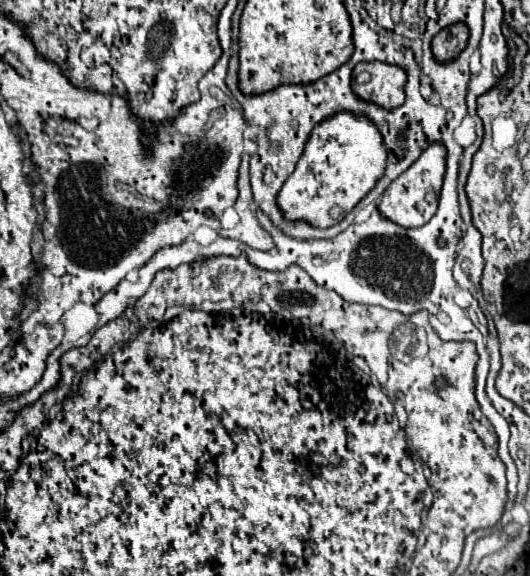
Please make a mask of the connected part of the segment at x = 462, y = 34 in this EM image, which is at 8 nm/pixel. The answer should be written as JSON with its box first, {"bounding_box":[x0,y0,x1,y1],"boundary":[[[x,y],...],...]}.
{"bounding_box":[431,22,469,60],"boundary":[[[455,22],[447,28],[443,28],[431,42],[433,48],[433,56],[437,56],[437,60],[453,60],[455,56],[459,56],[459,52],[465,50],[469,40],[469,28],[463,22]]]}

